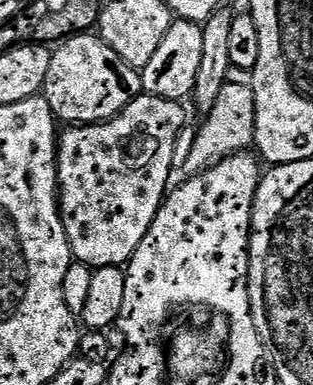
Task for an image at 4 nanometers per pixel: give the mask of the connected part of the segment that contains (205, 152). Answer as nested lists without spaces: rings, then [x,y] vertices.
[[[228,81],[220,91],[216,105],[205,116],[206,121],[195,132],[193,147],[188,155],[188,161],[182,168],[185,176],[199,175],[214,167],[222,159],[240,151],[249,150],[255,137],[255,93],[251,84]]]

